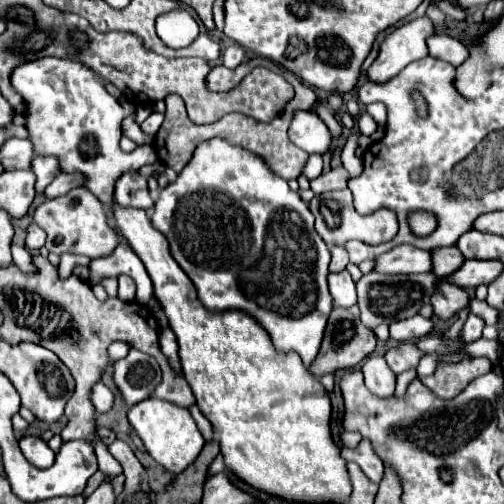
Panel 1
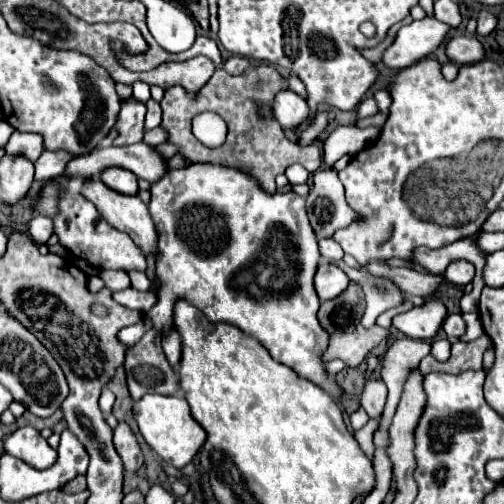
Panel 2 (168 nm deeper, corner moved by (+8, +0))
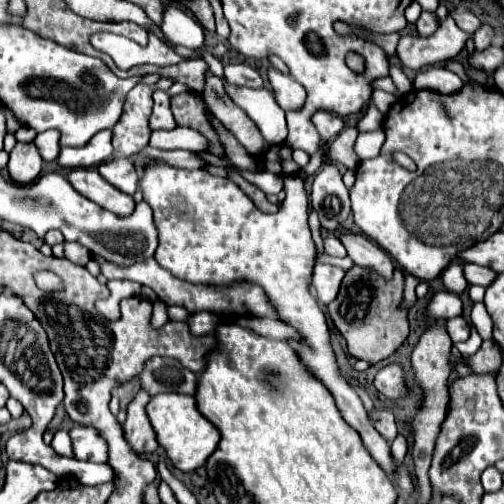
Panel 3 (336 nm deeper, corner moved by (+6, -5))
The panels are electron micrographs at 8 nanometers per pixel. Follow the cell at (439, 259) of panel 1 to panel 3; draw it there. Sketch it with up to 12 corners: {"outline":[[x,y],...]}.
{"outline":[[464,264],[468,284],[488,286],[496,274],[478,264]]}

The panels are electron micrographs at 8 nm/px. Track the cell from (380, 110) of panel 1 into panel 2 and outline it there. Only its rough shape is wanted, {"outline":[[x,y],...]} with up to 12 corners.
{"outline":[[386,90],[374,94],[379,111],[387,115],[392,102]]}

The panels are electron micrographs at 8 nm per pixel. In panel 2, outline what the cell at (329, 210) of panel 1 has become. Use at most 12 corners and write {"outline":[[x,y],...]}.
{"outline":[[332,169],[314,173],[306,207],[312,229],[332,237],[356,213]]}

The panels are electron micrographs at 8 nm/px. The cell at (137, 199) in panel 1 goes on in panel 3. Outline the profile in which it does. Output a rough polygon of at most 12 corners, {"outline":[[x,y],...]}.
{"outline":[[112,160],[98,166],[104,180],[126,194],[138,188],[132,160]]}

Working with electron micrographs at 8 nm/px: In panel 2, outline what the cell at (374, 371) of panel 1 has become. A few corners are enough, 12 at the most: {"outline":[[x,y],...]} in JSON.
{"outline":[[368,381],[362,407],[370,417],[380,417],[386,405],[386,385]]}

